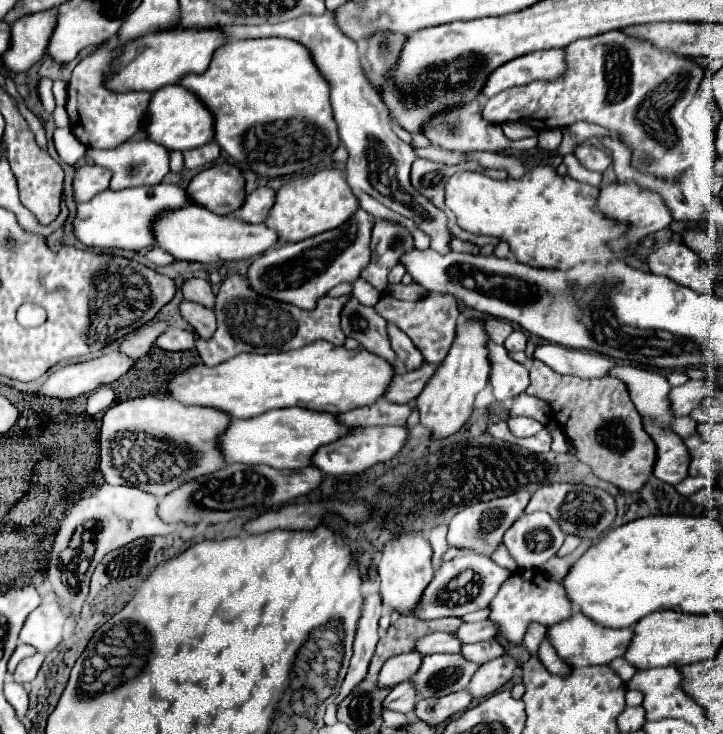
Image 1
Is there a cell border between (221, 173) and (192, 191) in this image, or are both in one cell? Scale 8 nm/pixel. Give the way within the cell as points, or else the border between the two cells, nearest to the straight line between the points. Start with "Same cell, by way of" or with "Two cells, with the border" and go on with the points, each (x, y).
Same cell, by way of (206, 175)

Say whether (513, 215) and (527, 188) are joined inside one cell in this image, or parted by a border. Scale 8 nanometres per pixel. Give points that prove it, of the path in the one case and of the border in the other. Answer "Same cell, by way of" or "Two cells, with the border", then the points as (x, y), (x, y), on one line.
Same cell, by way of (527, 203)

